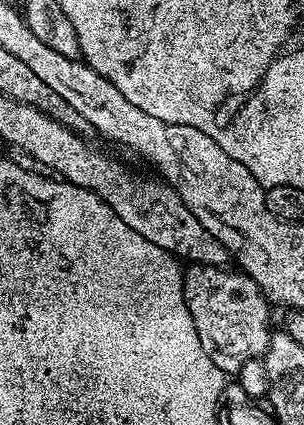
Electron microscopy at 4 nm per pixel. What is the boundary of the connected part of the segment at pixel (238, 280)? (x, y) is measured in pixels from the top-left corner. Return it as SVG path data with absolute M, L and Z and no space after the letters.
M194 263L184 268L185 276L185 304L191 313L193 330L199 333L199 341L203 341L203 353L219 365L219 369L226 373L236 373L243 369L243 365L252 359L259 359L269 349L271 328L269 329L269 310L271 304L265 294L251 281L251 277L240 269L229 271L228 266L212 267L202 263Z

